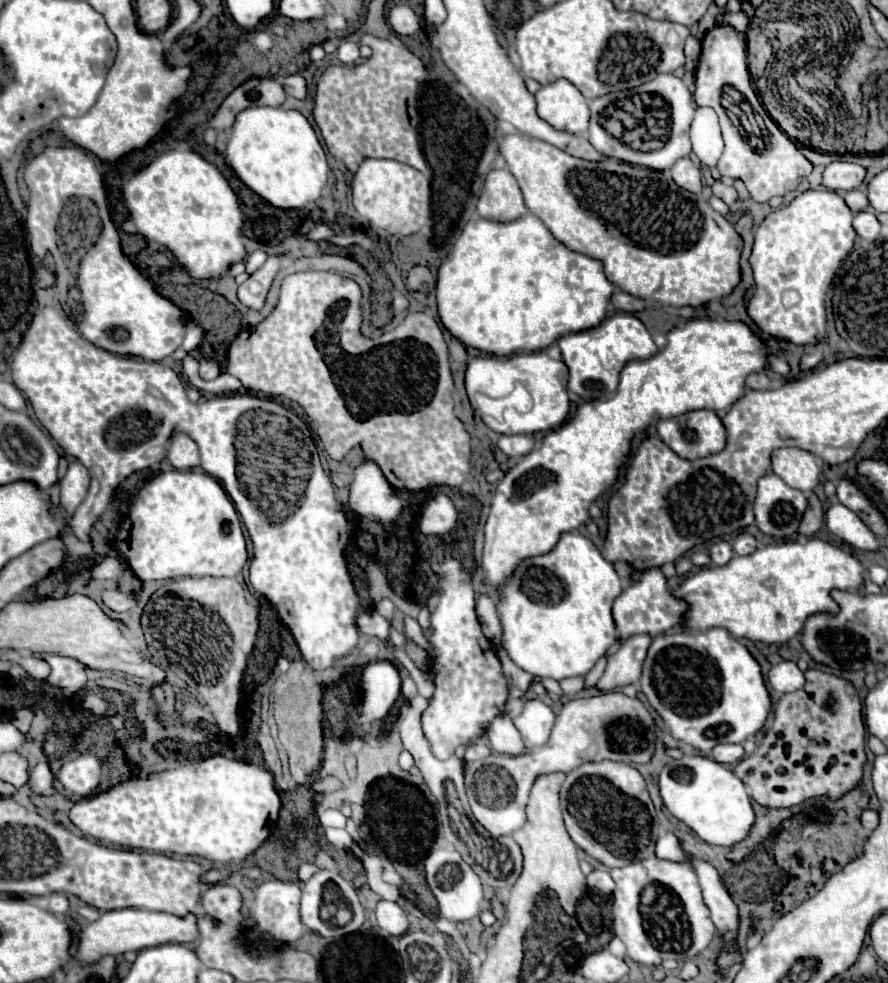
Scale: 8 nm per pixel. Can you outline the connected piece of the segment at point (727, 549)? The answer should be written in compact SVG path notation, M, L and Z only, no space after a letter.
M718 542L710 548L710 558L716 566L726 566L732 556L734 556L734 550L728 542Z

